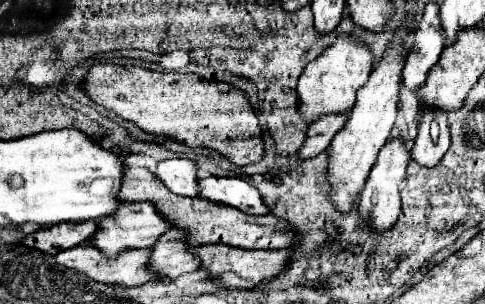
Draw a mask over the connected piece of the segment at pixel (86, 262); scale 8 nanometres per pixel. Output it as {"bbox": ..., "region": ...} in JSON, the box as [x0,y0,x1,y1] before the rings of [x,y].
{"bbox":[56,244,160,286],"region":[[[88,244],[68,248],[58,252],[56,262],[64,268],[86,274],[94,282],[100,284],[116,284],[116,286],[138,286],[150,280],[160,280],[150,274],[146,268],[146,260],[150,258],[150,250],[134,250],[124,252],[118,260],[102,260],[102,254]]]}

